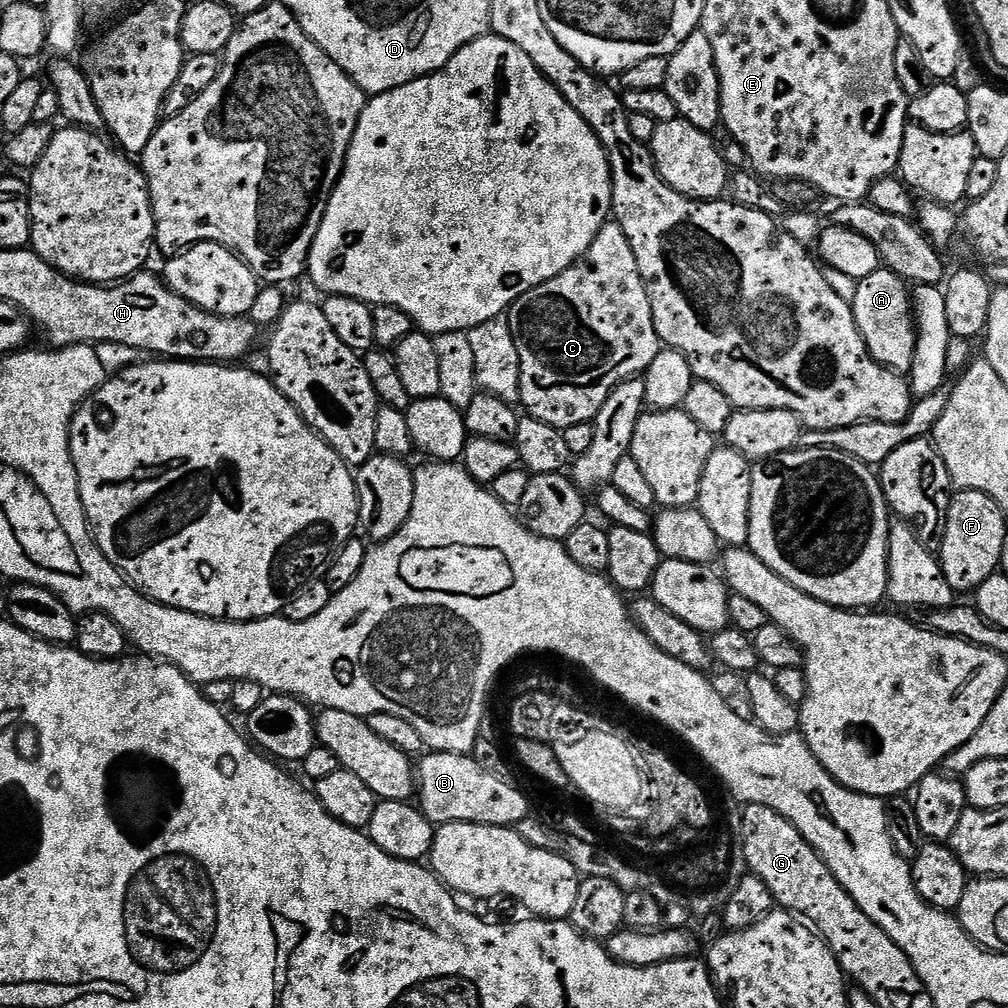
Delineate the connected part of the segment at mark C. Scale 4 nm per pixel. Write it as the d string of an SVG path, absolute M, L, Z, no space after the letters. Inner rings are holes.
M609 222L602 226L600 233L590 242L586 254L582 254L562 274L542 282L542 286L534 286L526 294L522 294L512 303L508 309L510 330L513 332L514 343L518 348L518 358L521 359L520 401L523 411L527 415L538 418L538 422L546 422L558 429L578 426L579 424L591 424L596 419L598 410L610 398L612 391L624 380L639 377L658 358L662 351L662 345L658 338L658 330L654 330L654 310L650 310L650 294L646 294L646 286L642 282L642 274L638 270L638 258L634 258L634 249L630 247L630 238L622 230L622 226L615 222Z

